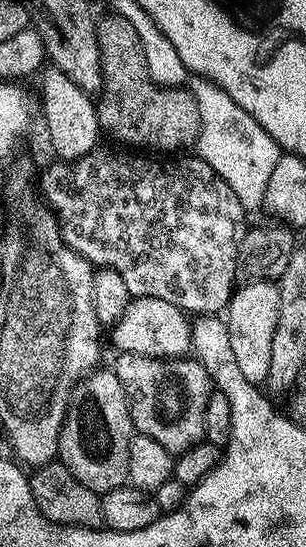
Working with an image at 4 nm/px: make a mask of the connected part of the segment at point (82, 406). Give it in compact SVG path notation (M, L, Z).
M98 369L91 372L83 380L82 385L74 391L58 438L59 462L62 462L82 485L101 495L114 488L125 486L128 481L128 445L134 434L130 407L127 405L127 397L123 391L123 386L120 385L119 378L116 377L113 370L102 370Z

